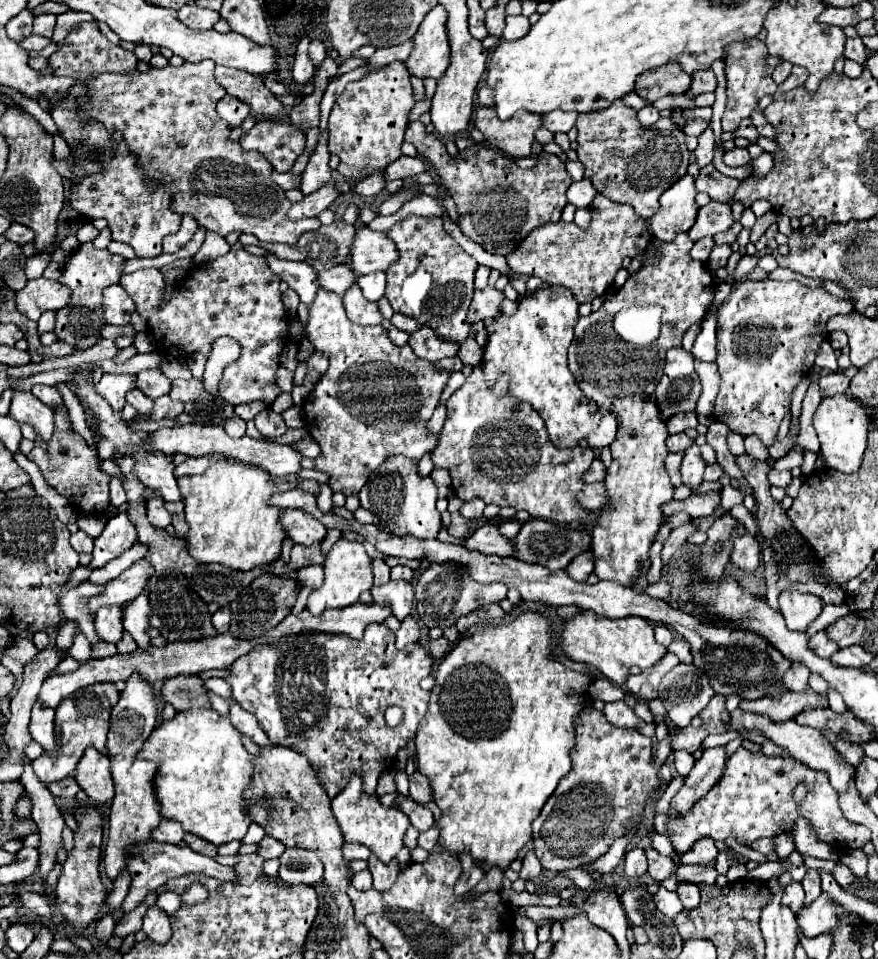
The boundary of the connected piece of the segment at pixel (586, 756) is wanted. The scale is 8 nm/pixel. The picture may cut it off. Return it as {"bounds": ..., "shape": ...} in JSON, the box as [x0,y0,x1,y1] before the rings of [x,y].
{"bounds":[533,708,661,872],"shape":[[[585,708],[577,718],[577,744],[571,750],[573,768],[571,772],[559,782],[557,790],[545,802],[541,814],[533,822],[533,844],[537,850],[537,858],[541,866],[551,872],[565,872],[577,866],[583,866],[609,850],[613,840],[623,834],[623,824],[631,818],[641,818],[647,800],[657,792],[661,786],[659,772],[653,768],[653,742],[651,738],[639,734],[631,728],[617,728],[607,722],[603,712],[595,708]]]}

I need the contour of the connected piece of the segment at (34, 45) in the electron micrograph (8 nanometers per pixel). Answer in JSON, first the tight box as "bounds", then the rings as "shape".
{"bounds":[21,34,51,52],"shape":[[[31,34],[31,36],[27,36],[27,38],[21,40],[21,46],[29,52],[29,50],[43,50],[49,42],[51,42],[49,38],[43,38],[43,36],[35,36],[35,34]]]}

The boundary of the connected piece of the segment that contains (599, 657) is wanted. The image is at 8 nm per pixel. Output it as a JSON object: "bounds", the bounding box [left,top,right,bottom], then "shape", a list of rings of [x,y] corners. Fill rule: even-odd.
{"bounds":[561,610,669,686],"shape":[[[581,610],[577,616],[567,620],[561,642],[567,656],[587,666],[593,666],[605,678],[609,678],[619,686],[627,682],[633,666],[637,666],[641,672],[647,672],[655,664],[659,664],[669,652],[663,644],[655,640],[653,624],[649,620],[643,620],[641,616],[627,616],[613,620],[613,618],[597,616],[595,612],[587,612],[587,610]]]}

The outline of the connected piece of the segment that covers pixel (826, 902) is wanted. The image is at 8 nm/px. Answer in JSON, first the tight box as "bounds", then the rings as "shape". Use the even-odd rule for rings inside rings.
{"bounds":[799,892,859,938],"shape":[[[821,892],[819,900],[811,902],[809,906],[805,906],[801,912],[799,912],[799,926],[803,930],[803,934],[807,938],[813,938],[813,936],[819,936],[823,932],[829,932],[833,926],[835,926],[835,918],[847,918],[847,920],[857,920],[859,916],[853,914],[853,912],[847,912],[841,904],[837,904],[829,894]]]}

